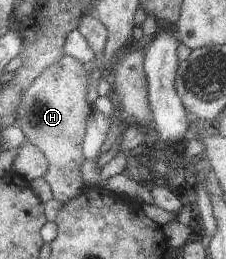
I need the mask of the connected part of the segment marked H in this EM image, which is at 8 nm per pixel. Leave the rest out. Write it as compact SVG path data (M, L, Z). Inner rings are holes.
M65 55L64 59L44 69L44 73L24 92L18 107L17 125L30 143L45 152L49 168L43 179L49 184L53 197L61 204L76 200L86 186L82 175L82 165L86 160L82 144L90 119L88 84L93 75L84 69L84 62Z

